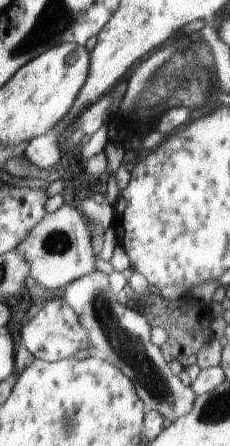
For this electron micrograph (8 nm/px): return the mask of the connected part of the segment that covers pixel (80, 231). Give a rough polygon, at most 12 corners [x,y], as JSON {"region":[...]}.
{"region":[[46,212],[16,249],[40,286],[94,273],[82,214]]}

